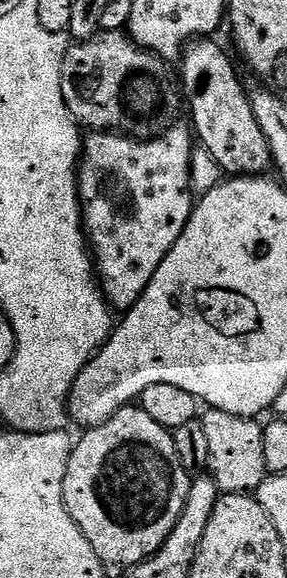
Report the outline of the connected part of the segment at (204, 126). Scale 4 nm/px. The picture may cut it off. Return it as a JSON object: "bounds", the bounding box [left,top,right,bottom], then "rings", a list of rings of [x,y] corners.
{"bounds":[180,39,271,175],"rings":[[[198,39],[189,44],[180,59],[180,85],[185,96],[189,98],[188,113],[194,116],[193,132],[200,142],[201,148],[207,149],[220,163],[223,174],[226,175],[262,175],[271,168],[270,148],[268,139],[264,139],[264,131],[260,131],[260,123],[256,123],[256,115],[252,115],[252,103],[248,89],[242,86],[238,78],[238,69],[232,58],[226,54],[222,45],[217,45],[214,39]]]}

